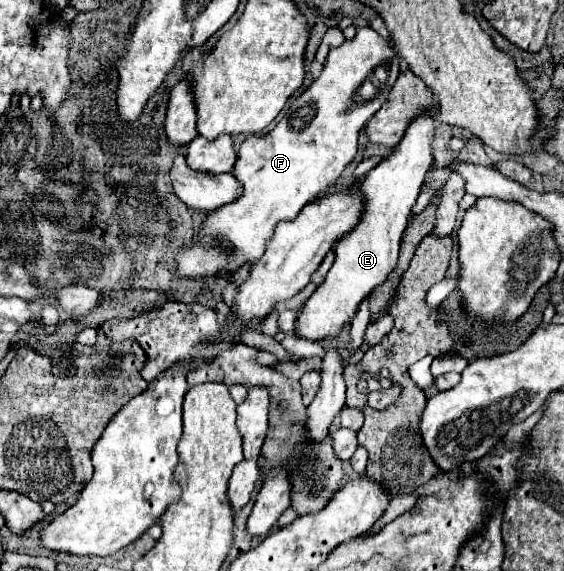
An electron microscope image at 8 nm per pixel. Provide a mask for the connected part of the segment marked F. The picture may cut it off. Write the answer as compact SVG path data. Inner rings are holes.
M360 26L352 40L330 50L322 74L286 106L278 126L266 136L246 138L234 166L234 176L244 184L244 194L238 202L210 212L198 240L178 254L178 274L206 276L218 270L232 272L244 262L256 262L264 254L266 242L272 238L278 222L294 220L308 202L326 196L336 186L342 170L354 160L360 130L386 102L400 74L396 60L390 42L370 26ZM378 66L382 66L388 76L382 84L376 82L376 96L354 102L360 86L366 78L374 76ZM220 242L234 248L230 256L218 248Z

